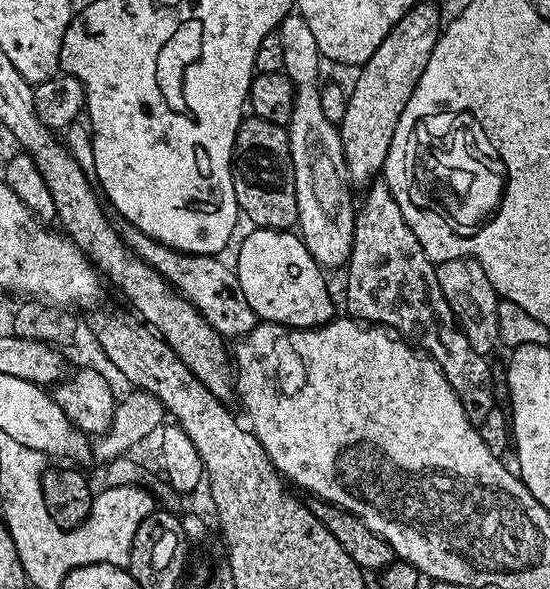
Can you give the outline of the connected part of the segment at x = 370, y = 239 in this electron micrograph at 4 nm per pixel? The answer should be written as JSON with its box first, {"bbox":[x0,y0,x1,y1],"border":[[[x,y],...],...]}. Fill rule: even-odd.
{"bbox":[344,181,496,425],"border":[[[373,181],[367,184],[364,200],[359,200],[356,213],[356,228],[352,252],[346,264],[348,284],[344,287],[344,303],[348,306],[347,314],[357,321],[368,325],[383,325],[391,329],[397,336],[407,342],[418,345],[419,350],[434,360],[446,377],[450,389],[462,401],[462,409],[473,425],[486,421],[486,413],[494,410],[492,403],[496,395],[492,392],[492,371],[488,368],[489,360],[485,356],[474,353],[470,349],[470,341],[456,326],[456,319],[452,315],[450,305],[438,285],[436,268],[426,257],[418,237],[406,225],[406,217],[402,217],[402,209],[398,209],[398,201],[394,201],[394,193],[383,181]]]}

